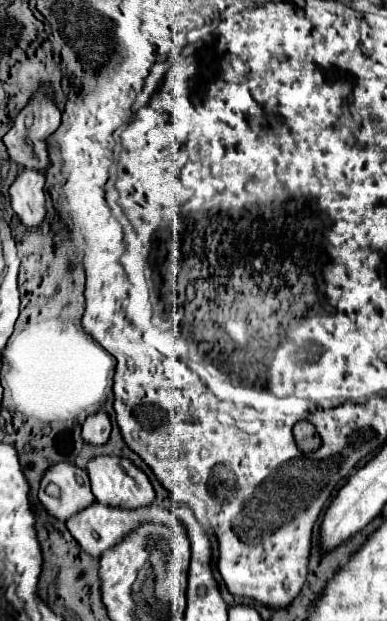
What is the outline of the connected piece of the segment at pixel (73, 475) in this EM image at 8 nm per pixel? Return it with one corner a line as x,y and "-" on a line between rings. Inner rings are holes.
69,462
55,464
45,472
39,488
39,500
45,510
61,522
67,522
71,516
89,508
95,502
87,472
-
49,484
59,486
59,498
53,498
45,492

